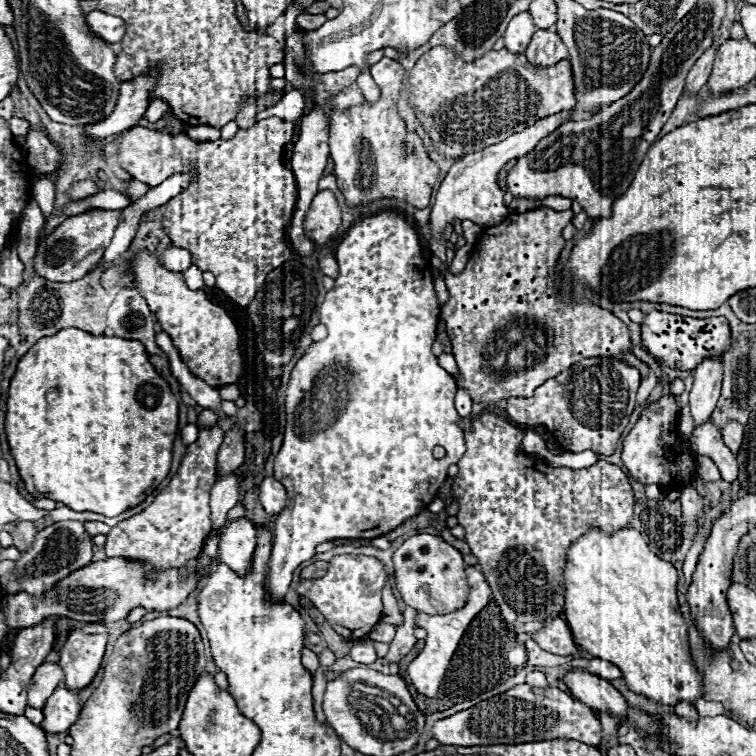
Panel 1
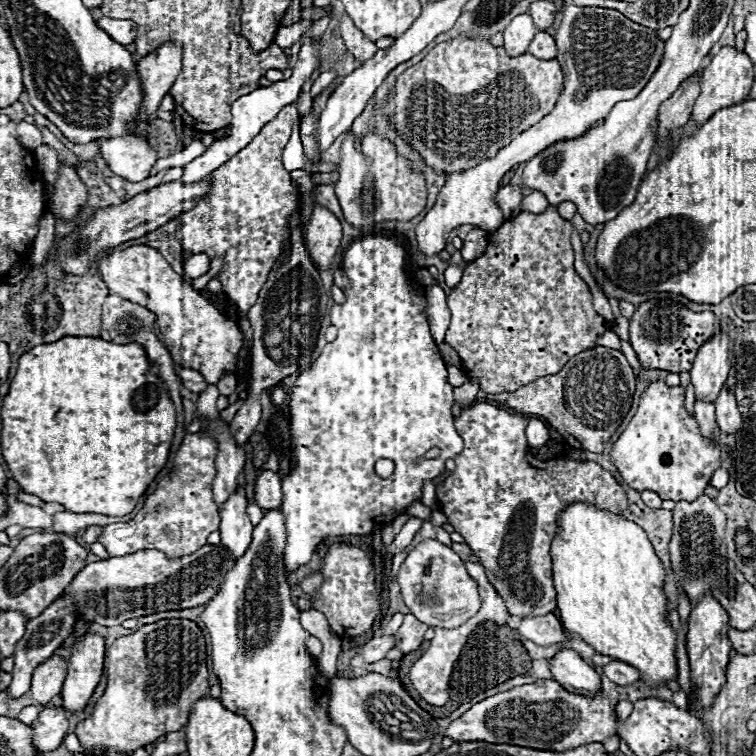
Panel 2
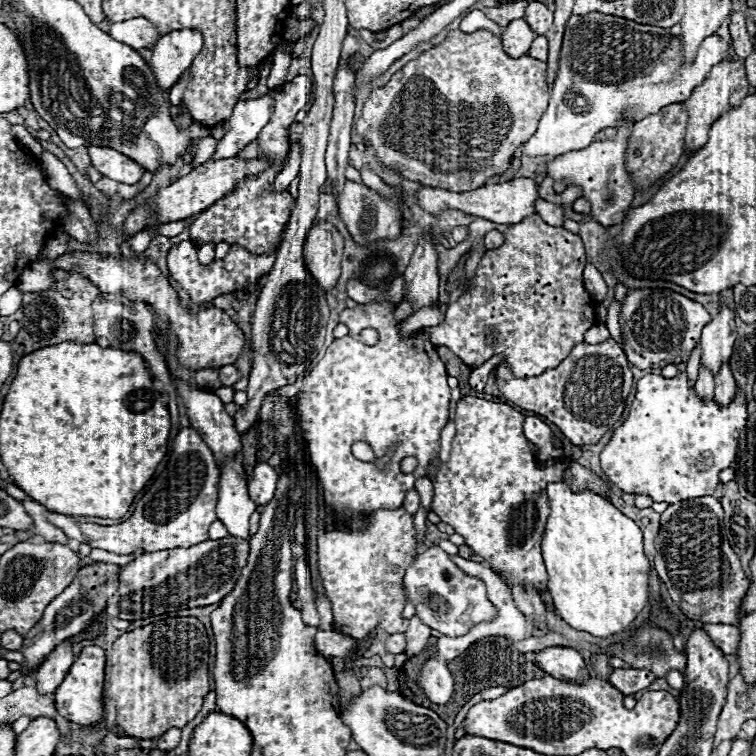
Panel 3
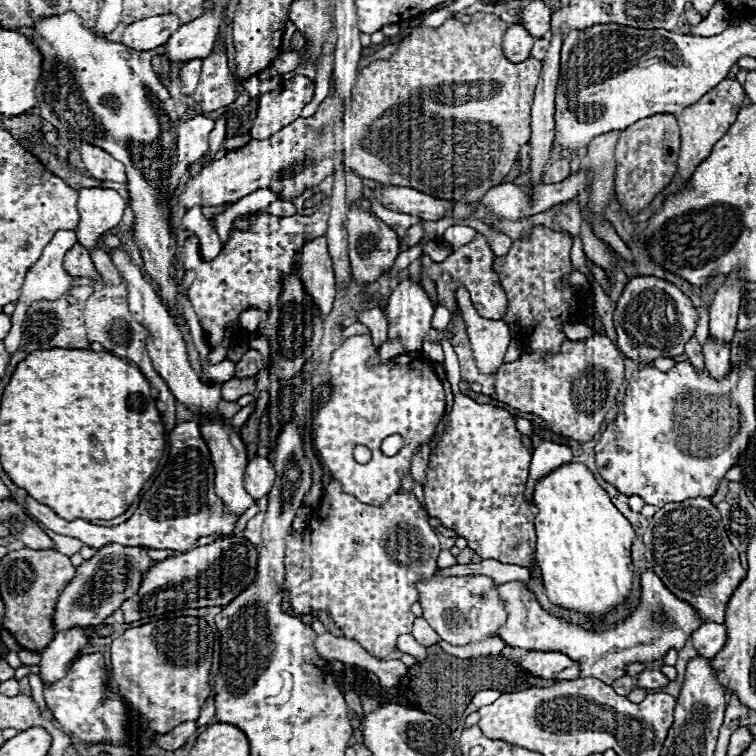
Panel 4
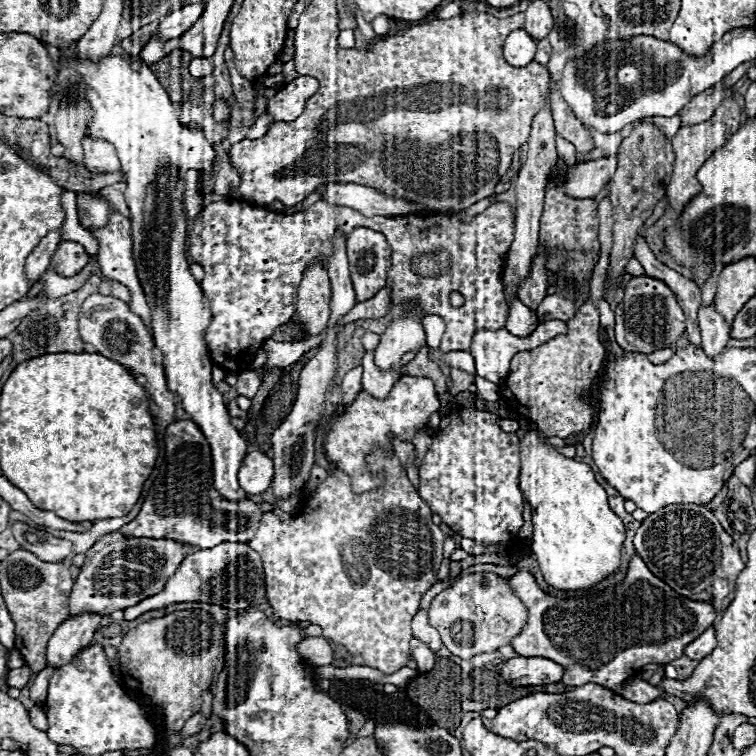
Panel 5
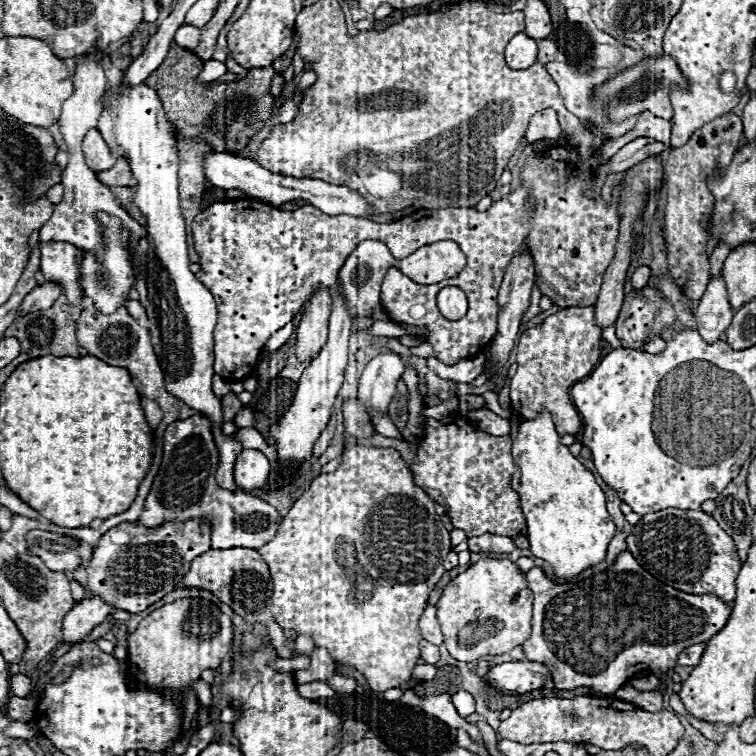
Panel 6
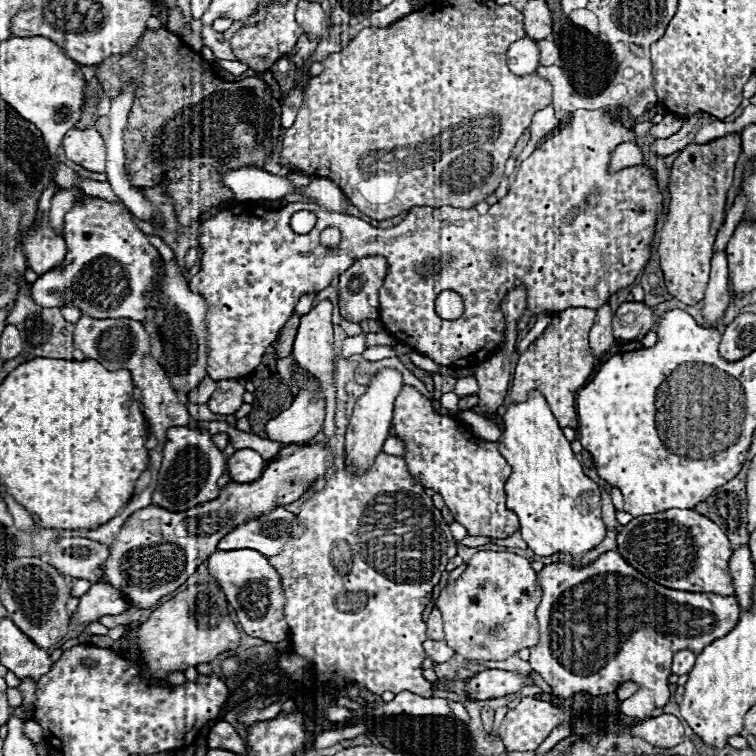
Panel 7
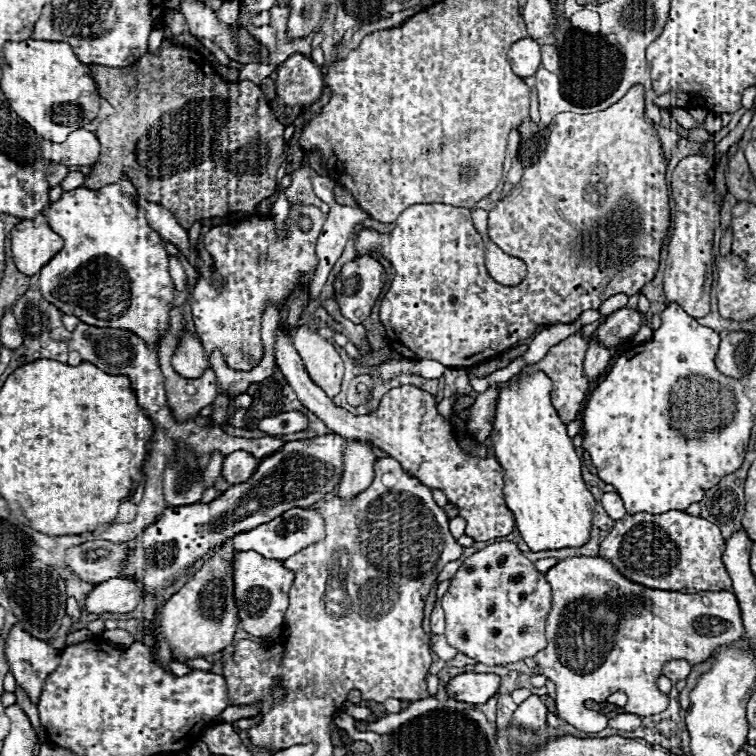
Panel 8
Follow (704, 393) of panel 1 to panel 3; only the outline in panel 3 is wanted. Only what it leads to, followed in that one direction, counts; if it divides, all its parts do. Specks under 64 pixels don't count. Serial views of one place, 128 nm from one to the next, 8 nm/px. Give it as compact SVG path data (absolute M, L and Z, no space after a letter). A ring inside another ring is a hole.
M722 306L720 312L702 330L700 366L710 370L712 374L718 374L720 366L724 366L730 360L734 342L736 342L734 312Z

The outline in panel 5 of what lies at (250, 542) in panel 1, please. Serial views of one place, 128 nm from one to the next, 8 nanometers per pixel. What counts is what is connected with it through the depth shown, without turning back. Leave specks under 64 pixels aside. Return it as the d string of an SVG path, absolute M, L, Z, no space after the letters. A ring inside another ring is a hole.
M72 46L58 52L56 78L50 90L52 102L60 106L60 98L72 92L74 84L82 86L86 90L84 100L94 112L86 136L106 140L116 148L128 184L124 196L130 208L138 280L152 306L152 334L164 354L168 388L182 398L184 410L200 426L210 444L216 490L224 498L240 502L246 494L238 484L238 468L248 452L248 444L230 424L224 398L212 384L212 358L204 340L210 314L200 284L188 270L184 254L186 216L180 208L182 204L176 204L176 198L182 198L184 192L184 172L190 168L208 172L218 162L216 152L206 140L204 130L188 130L178 122L166 90L154 72L140 62L140 56L108 54L94 62L76 58Z

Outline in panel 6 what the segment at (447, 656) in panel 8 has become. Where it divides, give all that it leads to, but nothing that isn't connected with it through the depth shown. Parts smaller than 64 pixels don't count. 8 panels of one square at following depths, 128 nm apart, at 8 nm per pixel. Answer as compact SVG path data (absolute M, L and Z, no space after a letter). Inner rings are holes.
M422 640L422 642L420 642L420 658L424 660L424 664L436 664L438 658L440 658L438 646L434 646L434 644Z

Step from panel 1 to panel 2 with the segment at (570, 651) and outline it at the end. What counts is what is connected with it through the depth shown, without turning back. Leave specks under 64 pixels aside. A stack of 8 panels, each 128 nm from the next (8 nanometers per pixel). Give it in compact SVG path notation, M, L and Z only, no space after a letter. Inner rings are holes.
M554 614L524 618L524 620L520 620L516 630L520 632L520 636L524 640L530 640L538 646L552 646L552 644L560 644L566 640L562 622Z

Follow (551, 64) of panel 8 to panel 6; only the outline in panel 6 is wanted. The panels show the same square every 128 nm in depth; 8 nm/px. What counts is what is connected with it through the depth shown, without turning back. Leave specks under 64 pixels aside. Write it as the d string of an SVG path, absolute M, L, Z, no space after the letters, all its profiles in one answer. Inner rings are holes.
M538 40L540 52L538 52L538 62L540 64L548 64L554 60L556 56L556 44L552 40Z

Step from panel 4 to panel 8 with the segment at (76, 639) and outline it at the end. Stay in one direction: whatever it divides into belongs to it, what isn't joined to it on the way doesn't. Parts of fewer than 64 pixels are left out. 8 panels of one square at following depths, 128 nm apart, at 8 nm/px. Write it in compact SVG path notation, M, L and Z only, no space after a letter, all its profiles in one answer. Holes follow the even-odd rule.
M110 578L108 582L100 582L86 596L84 610L92 614L124 614L132 612L142 600L142 588L134 580L128 578Z

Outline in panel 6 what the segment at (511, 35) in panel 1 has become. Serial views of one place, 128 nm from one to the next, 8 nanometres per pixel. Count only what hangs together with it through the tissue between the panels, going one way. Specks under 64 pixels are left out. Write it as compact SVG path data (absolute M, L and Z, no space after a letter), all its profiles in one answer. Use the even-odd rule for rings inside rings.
M524 32L516 34L506 46L506 62L512 70L526 70L536 62L538 44Z

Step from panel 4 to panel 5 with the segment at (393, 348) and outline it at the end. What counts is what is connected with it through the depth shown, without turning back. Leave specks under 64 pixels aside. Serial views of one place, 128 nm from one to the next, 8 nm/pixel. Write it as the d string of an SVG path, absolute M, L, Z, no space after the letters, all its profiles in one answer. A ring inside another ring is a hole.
M358 366L349 371L342 380L340 389L343 393L343 402L351 404L361 390L363 367Z

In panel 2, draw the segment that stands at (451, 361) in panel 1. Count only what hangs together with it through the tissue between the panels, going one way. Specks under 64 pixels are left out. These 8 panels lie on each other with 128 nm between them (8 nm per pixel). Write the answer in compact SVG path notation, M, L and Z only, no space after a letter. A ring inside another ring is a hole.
M448 363L447 370L448 370L448 380L454 388L462 385L467 379L466 375L463 373L463 370L458 366Z

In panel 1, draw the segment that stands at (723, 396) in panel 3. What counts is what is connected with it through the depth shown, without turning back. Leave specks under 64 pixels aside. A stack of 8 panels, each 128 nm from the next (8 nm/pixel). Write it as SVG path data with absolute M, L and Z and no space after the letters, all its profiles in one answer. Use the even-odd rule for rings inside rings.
M728 422L728 424L724 426L724 430L722 430L722 438L724 438L726 446L728 446L734 454L738 454L740 446L742 446L742 438L744 438L744 428L742 428L738 422Z

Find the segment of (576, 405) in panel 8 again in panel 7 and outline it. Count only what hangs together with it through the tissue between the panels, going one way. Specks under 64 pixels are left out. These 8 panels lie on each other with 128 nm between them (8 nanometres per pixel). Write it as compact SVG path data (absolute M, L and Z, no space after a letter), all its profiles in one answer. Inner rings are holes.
M568 308L552 316L552 322L544 328L544 332L528 346L524 354L520 354L516 374L510 386L512 402L524 402L530 392L538 390L546 398L562 428L578 428L576 392L586 384L598 362L588 342L588 332L594 324L594 316L596 310L590 308Z

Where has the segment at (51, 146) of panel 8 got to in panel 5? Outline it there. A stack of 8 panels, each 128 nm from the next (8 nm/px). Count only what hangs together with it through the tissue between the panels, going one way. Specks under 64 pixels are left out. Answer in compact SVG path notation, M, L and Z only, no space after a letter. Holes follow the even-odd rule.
M86 136L82 140L82 148L84 148L84 166L92 172L92 174L108 174L108 172L122 172L120 168L120 160L114 152L114 146L104 142L104 140L96 140Z

